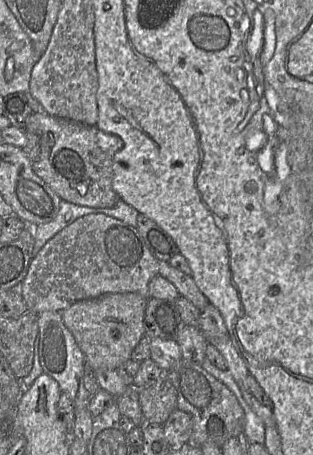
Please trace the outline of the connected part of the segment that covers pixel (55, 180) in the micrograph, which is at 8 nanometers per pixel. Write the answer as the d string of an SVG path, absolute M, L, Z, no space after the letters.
M32 113L25 121L24 128L27 144L23 150L28 155L33 171L39 176L62 200L92 208L111 208L120 197L112 188L113 157L124 145L123 140L97 126L50 116L47 113Z

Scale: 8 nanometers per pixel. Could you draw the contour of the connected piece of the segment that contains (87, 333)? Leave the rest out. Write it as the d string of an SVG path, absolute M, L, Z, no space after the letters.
M135 292L108 293L77 301L62 310L61 316L93 371L117 370L121 364L131 359L134 348L145 335L146 305L147 299Z

